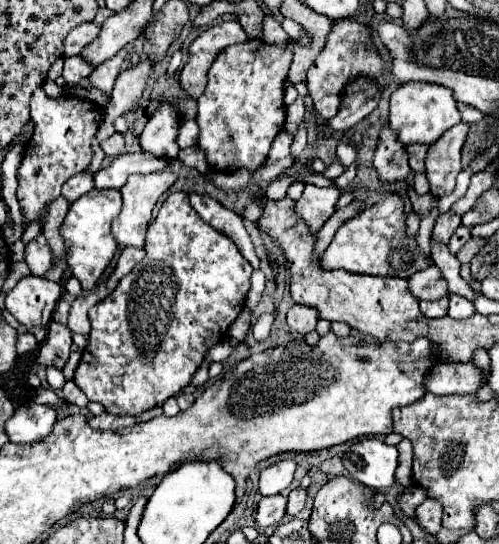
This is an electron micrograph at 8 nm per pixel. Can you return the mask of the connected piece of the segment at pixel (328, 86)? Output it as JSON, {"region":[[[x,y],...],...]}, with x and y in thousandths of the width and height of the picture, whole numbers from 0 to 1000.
{"region":[[[671,35],[655,64],[651,86],[643,90],[643,97],[631,105],[627,119],[615,131],[615,160],[631,189],[631,200],[643,208],[651,222],[659,222],[663,215],[675,211],[683,189],[683,167],[695,153],[703,153],[711,142],[760,145],[764,131],[768,131],[768,108],[739,64],[735,46],[715,42],[707,35]]]}

